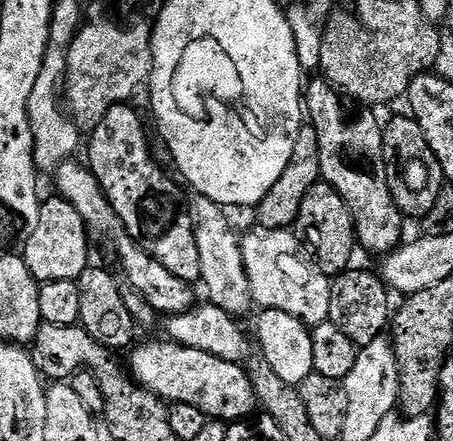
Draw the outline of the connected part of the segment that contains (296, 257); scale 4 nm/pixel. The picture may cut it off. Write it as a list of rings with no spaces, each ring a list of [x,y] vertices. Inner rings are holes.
[[[260,225],[254,228],[240,240],[254,304],[263,309],[285,311],[309,327],[330,320],[332,280],[308,255],[300,238],[292,230],[267,229]]]

